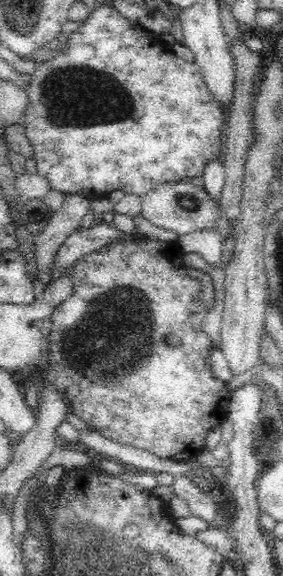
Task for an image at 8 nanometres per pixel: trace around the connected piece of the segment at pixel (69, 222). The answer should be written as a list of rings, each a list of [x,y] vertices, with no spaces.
[[[68,194],[62,206],[53,212],[46,228],[35,235],[34,255],[38,265],[38,277],[48,286],[51,280],[51,270],[54,264],[54,255],[61,242],[73,233],[82,218],[88,214],[91,200],[78,194]]]

